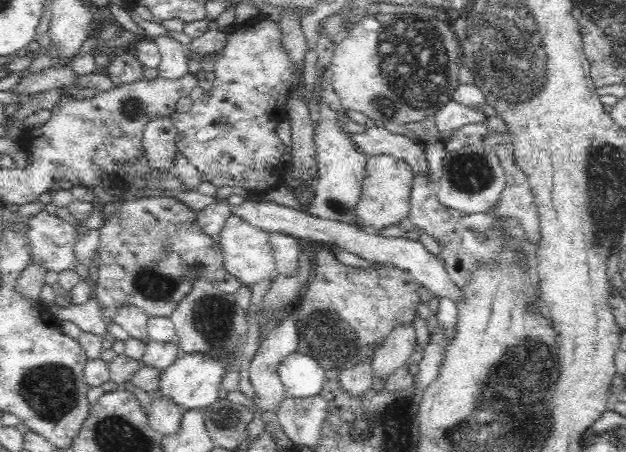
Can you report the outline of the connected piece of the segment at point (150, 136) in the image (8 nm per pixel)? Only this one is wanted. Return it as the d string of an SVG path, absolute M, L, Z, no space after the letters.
M171 117L154 120L146 126L143 135L143 148L147 150L147 161L150 169L167 171L172 169L177 152L177 130L172 125Z

